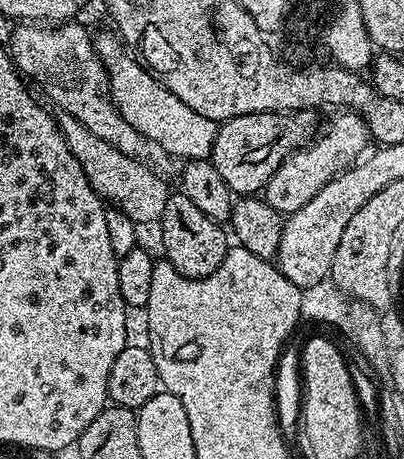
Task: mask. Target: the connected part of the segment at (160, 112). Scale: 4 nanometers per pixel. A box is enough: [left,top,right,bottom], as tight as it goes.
[93,30,218,158]

